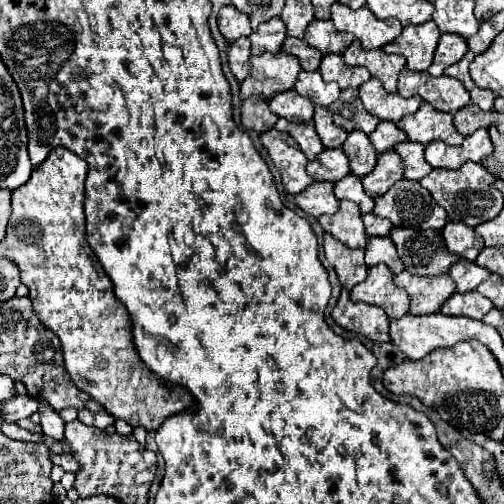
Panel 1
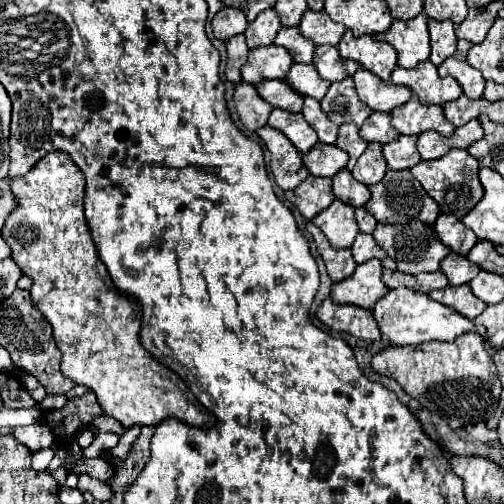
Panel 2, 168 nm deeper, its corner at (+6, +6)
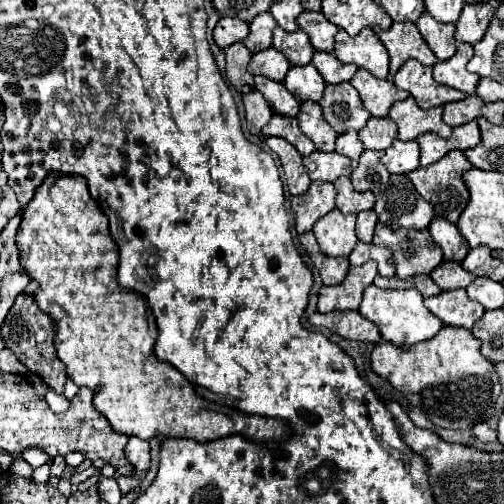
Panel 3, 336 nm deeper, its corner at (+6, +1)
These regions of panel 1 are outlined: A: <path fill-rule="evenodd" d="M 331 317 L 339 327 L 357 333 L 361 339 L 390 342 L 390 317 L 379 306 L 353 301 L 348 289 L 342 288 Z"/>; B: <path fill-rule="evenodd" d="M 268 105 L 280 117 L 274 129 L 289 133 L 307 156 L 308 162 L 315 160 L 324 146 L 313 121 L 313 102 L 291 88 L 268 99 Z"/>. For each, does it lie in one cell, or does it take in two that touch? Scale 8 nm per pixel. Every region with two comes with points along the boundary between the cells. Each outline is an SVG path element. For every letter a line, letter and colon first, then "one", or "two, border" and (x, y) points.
A: one
B: two, border (280, 117), (299, 122), (312, 120)

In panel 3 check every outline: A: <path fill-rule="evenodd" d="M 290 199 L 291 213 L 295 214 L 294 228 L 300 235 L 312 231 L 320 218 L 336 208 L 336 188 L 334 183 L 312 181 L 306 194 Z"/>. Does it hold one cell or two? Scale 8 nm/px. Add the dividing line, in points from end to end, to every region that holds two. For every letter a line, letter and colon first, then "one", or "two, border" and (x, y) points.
A: one

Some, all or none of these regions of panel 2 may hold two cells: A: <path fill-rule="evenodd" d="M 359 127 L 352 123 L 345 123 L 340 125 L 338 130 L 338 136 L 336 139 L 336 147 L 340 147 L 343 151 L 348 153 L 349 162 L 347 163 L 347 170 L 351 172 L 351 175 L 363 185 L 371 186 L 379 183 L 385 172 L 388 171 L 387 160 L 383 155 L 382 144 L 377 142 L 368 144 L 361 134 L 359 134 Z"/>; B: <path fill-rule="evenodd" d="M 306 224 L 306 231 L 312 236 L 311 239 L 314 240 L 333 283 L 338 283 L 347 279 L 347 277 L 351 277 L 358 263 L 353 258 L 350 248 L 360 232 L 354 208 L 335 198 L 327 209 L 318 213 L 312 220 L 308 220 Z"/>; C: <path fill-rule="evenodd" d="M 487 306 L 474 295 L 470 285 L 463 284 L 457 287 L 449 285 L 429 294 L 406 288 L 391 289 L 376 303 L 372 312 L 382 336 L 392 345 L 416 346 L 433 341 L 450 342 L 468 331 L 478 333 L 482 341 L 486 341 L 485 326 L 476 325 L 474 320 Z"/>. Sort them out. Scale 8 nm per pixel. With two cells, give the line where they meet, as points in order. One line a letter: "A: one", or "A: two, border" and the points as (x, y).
A: two, border (368, 144), (356, 161), (352, 171)
B: two, border (312, 219), (312, 222), (333, 246), (349, 248)
C: two, border (428, 294), (431, 299), (454, 308), (473, 320)

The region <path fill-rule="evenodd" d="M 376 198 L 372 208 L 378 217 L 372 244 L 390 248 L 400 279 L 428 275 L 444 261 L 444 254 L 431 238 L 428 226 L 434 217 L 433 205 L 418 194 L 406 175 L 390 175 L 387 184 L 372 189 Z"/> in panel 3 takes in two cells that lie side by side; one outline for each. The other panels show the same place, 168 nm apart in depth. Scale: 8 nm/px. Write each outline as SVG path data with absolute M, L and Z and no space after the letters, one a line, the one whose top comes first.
M390 175L387 184L372 189L378 222L397 229L428 229L434 217L433 205L418 194L406 175Z
M385 223L376 224L372 244L390 248L400 279L428 275L444 261L444 254L431 238L428 229L392 230Z

